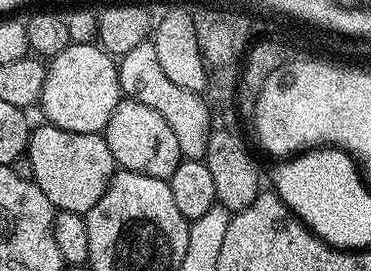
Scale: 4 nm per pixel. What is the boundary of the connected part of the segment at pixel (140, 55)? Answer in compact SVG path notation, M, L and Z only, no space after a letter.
M150 40L138 44L138 48L130 48L130 52L119 55L118 80L120 93L124 98L133 98L136 102L146 104L146 108L154 108L158 116L162 116L162 120L170 124L174 137L178 139L178 148L185 159L203 159L213 131L208 106L196 101L190 90L178 88L178 84L169 80L166 71L159 64L154 44Z

